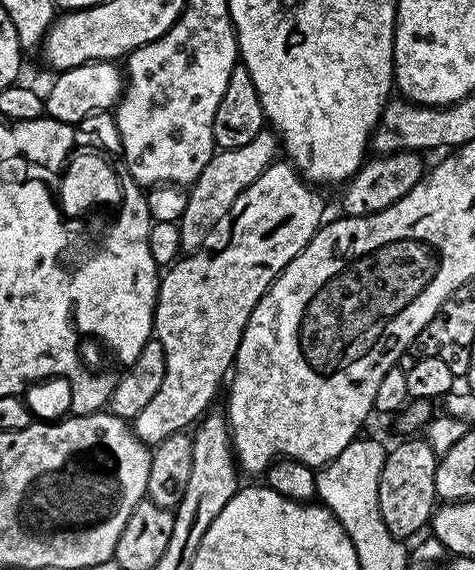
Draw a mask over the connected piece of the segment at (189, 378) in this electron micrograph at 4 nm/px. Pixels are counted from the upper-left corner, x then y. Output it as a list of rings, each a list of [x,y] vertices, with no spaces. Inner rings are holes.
[[[275,161],[263,174],[255,177],[255,181],[251,181],[251,185],[247,185],[239,197],[235,197],[235,205],[231,205],[231,209],[227,209],[227,213],[223,213],[216,223],[215,229],[207,233],[207,241],[203,241],[200,249],[178,258],[160,276],[153,314],[153,334],[163,345],[165,372],[163,385],[159,385],[155,397],[151,397],[151,401],[147,401],[147,405],[143,405],[143,409],[139,409],[131,421],[133,433],[138,439],[147,445],[162,443],[167,437],[192,428],[214,406],[213,398],[220,387],[222,390],[223,380],[230,374],[233,361],[237,358],[239,341],[255,305],[288,263],[308,245],[318,227],[322,226],[321,214],[325,207],[317,191],[320,190],[314,189],[301,178],[292,163]]]

